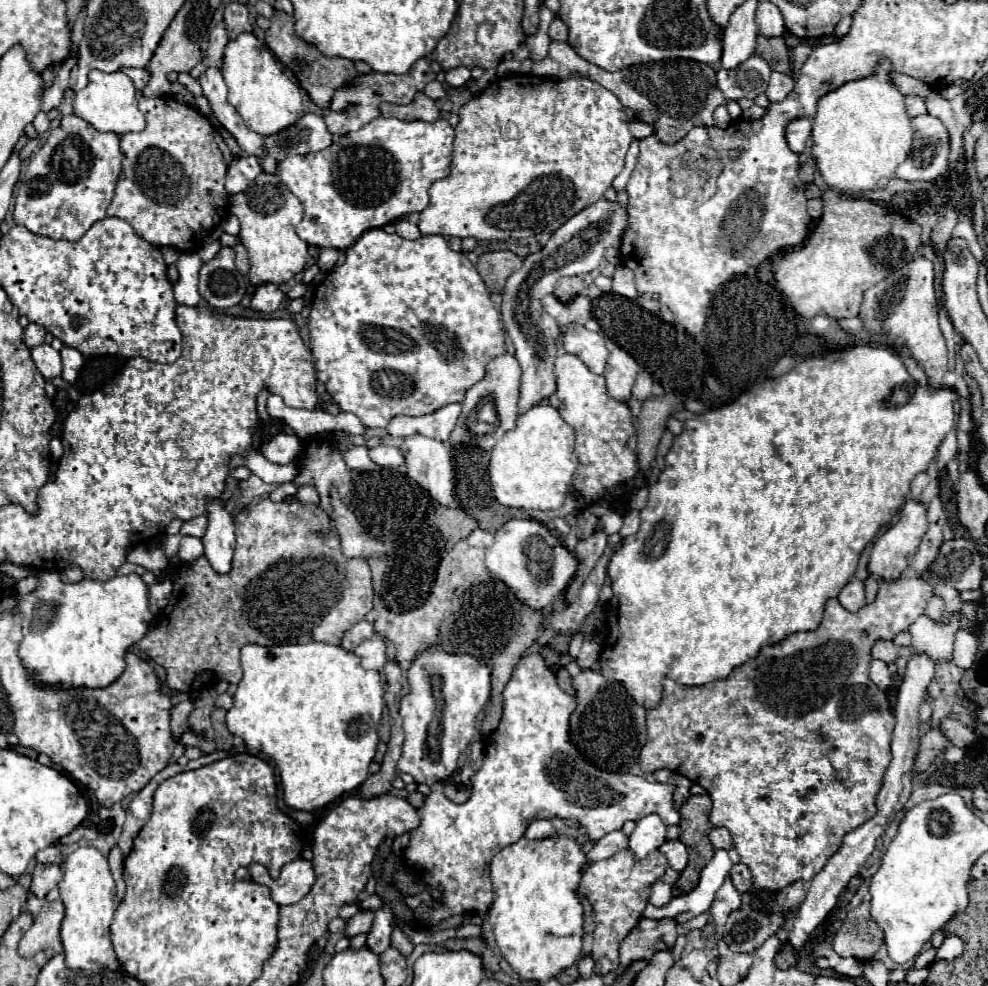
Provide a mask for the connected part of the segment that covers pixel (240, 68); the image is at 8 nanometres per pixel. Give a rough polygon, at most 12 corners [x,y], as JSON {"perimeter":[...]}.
{"perimeter":[[255,35],[227,43],[229,103],[251,131],[303,117],[301,87]]}

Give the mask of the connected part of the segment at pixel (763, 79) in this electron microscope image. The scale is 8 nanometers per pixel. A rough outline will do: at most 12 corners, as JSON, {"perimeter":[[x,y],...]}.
{"perimeter":[[751,55],[735,69],[717,71],[725,99],[755,99],[765,93],[771,69]]}

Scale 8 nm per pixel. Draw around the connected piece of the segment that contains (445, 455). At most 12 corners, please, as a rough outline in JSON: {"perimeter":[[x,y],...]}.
{"perimeter":[[411,435],[399,447],[407,475],[441,503],[453,503],[451,451]]}

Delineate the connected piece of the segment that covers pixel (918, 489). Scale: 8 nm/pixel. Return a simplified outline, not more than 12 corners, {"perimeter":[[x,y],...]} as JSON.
{"perimeter":[[927,473],[911,481],[909,499],[923,503],[923,487],[929,483]]}

